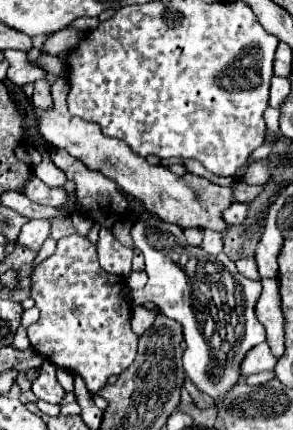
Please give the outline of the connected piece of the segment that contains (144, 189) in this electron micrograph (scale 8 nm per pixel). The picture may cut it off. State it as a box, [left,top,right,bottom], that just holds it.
[37,77,233,233]

